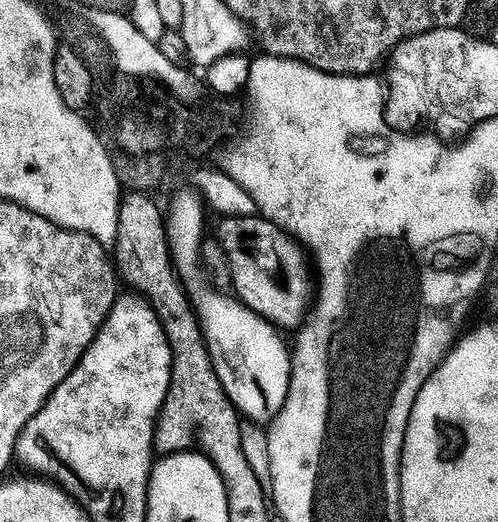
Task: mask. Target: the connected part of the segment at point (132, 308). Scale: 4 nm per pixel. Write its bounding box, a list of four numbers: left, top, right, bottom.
[19,296,173,500]

